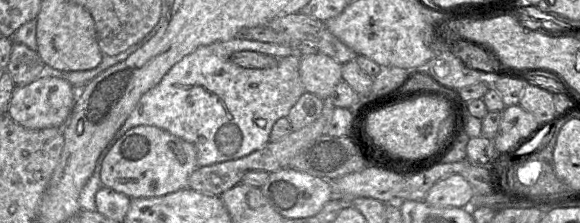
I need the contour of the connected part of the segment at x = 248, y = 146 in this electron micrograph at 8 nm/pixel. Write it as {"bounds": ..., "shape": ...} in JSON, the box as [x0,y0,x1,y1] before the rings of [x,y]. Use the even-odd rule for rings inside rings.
{"bounds":[108,37,306,167],"shape":[[[236,37],[229,41],[219,41],[214,42],[209,45],[201,46],[195,51],[185,56],[181,61],[175,64],[172,69],[163,77],[158,85],[144,94],[128,119],[121,126],[121,128],[116,132],[114,137],[110,140],[108,144],[115,144],[122,136],[126,134],[130,129],[133,129],[138,126],[154,126],[160,128],[164,131],[169,132],[170,134],[177,136],[191,144],[196,148],[197,154],[197,167],[205,167],[215,163],[231,161],[235,159],[242,158],[251,154],[252,152],[262,148],[269,142],[269,136],[272,130],[274,123],[282,118],[287,117],[290,109],[296,104],[298,99],[306,92],[304,85],[301,81],[299,75],[299,65],[300,65],[300,54],[295,53],[291,47],[283,46],[278,44],[265,43],[260,41],[248,40],[242,37]],[[249,50],[254,52],[259,52],[266,55],[271,55],[274,57],[279,57],[278,63],[271,68],[244,68],[236,65],[230,61],[230,56],[238,51]]]}

